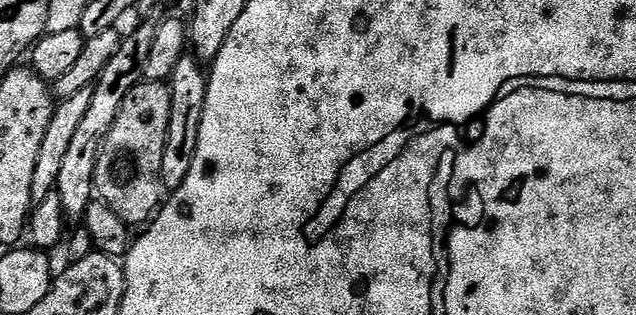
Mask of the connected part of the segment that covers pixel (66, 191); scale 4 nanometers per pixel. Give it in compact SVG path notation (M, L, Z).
M143 22L145 23L138 30L131 31L129 35L126 33L122 37L121 46L115 52L115 56L111 56L111 64L107 64L107 68L103 68L103 72L98 76L92 87L91 105L87 108L87 113L84 114L64 157L55 192L70 223L80 223L84 219L95 196L94 170L103 140L107 132L111 132L111 124L115 124L115 116L119 116L119 108L123 108L127 92L131 92L131 88L138 86L144 79L147 56L151 52L151 43L155 40L157 22Z

